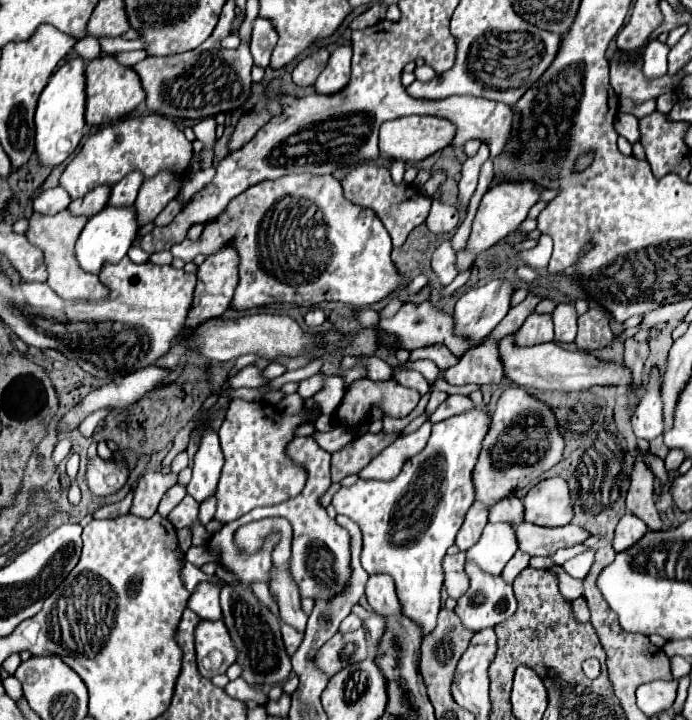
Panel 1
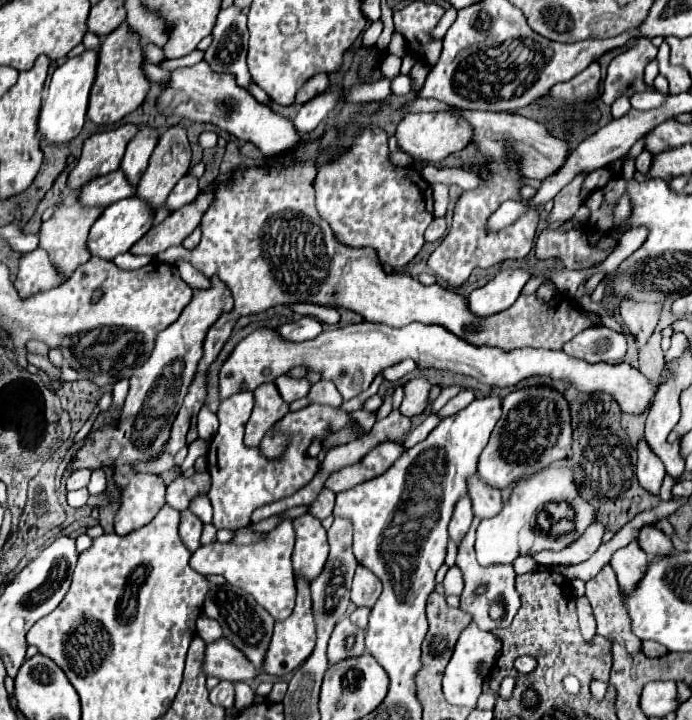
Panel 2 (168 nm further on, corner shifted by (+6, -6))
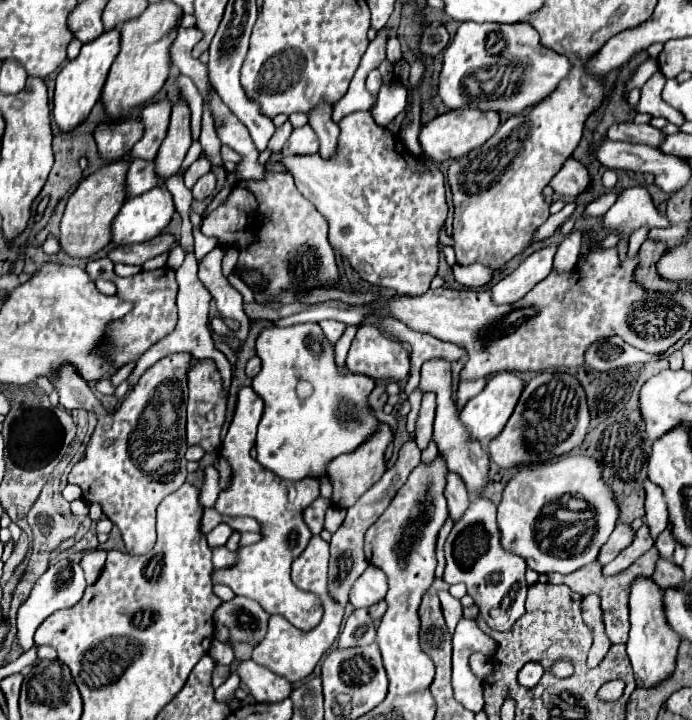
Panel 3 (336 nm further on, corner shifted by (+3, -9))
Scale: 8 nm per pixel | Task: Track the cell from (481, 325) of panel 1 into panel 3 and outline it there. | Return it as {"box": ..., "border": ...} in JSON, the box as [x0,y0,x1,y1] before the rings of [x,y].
{"box":[492,246,558,304],"border":[[[546,246],[530,254],[512,274],[492,286],[492,298],[496,304],[512,304],[526,296],[540,280],[552,272],[552,262],[558,246]]]}

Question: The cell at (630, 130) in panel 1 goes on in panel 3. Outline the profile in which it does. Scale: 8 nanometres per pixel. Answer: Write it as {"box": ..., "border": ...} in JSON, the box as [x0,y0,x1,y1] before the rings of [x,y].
{"box":[604,188,670,260],"border":[[[628,188],[624,190],[616,204],[604,214],[604,226],[608,226],[612,232],[618,232],[622,238],[618,242],[618,252],[620,259],[624,260],[628,251],[628,236],[632,230],[640,226],[650,226],[650,228],[668,228],[670,220],[660,214],[646,188]]]}

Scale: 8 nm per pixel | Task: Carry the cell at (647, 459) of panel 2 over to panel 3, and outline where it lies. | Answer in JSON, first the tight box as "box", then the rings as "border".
{"box":[644,480,668,540],"border":[[[650,480],[644,482],[646,488],[646,526],[650,530],[652,540],[656,540],[668,526],[668,510],[666,510],[666,502],[664,502],[664,492],[652,484]]]}

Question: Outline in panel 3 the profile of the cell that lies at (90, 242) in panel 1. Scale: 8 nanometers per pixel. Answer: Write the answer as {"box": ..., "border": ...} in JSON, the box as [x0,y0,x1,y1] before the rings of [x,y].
{"box":[112,186,174,246],"border":[[[156,186],[142,196],[130,196],[112,222],[112,242],[118,246],[146,242],[164,232],[174,216],[172,194]]]}

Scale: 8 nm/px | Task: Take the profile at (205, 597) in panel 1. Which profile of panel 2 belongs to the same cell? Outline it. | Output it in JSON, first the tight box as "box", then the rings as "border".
{"box":[197,613,221,643],"border":[[[201,613],[197,619],[197,633],[205,643],[211,643],[221,637],[221,627],[217,621],[211,621],[205,613]]]}

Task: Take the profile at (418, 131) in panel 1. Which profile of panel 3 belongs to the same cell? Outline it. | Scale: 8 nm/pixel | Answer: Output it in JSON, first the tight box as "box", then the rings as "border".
{"box":[420,108,500,164],"border":[[[458,108],[450,110],[446,114],[436,116],[432,122],[422,126],[420,132],[420,144],[424,154],[434,160],[436,164],[450,160],[450,158],[460,158],[466,156],[470,150],[480,148],[500,126],[500,114],[498,112],[482,112],[474,108]]]}

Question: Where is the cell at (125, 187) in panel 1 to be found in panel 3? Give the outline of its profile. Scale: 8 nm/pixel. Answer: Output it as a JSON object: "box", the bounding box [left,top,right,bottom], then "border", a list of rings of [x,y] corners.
{"box":[132,100,172,160],"border":[[[156,100],[142,110],[142,122],[146,126],[146,132],[144,132],[142,140],[138,144],[134,144],[134,148],[132,148],[134,158],[154,160],[154,156],[166,136],[166,130],[168,130],[170,108],[172,108],[170,100]]]}

